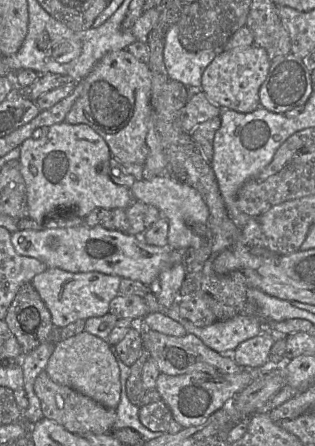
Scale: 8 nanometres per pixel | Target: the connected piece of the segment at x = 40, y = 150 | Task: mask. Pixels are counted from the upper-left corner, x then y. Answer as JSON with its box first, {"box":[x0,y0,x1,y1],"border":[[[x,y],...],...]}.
{"box":[19,122,133,223],"border":[[[61,122],[48,127],[44,127],[35,131],[35,135],[25,140],[20,146],[19,166],[20,172],[25,182],[26,195],[27,195],[27,217],[32,220],[42,223],[47,221],[51,216],[57,213],[66,213],[67,218],[73,216],[85,218],[95,208],[115,209],[124,208],[126,209],[133,202],[133,197],[130,192],[130,188],[116,184],[110,176],[110,160],[112,158],[111,151],[106,141],[89,125],[87,124],[69,124]]]}

